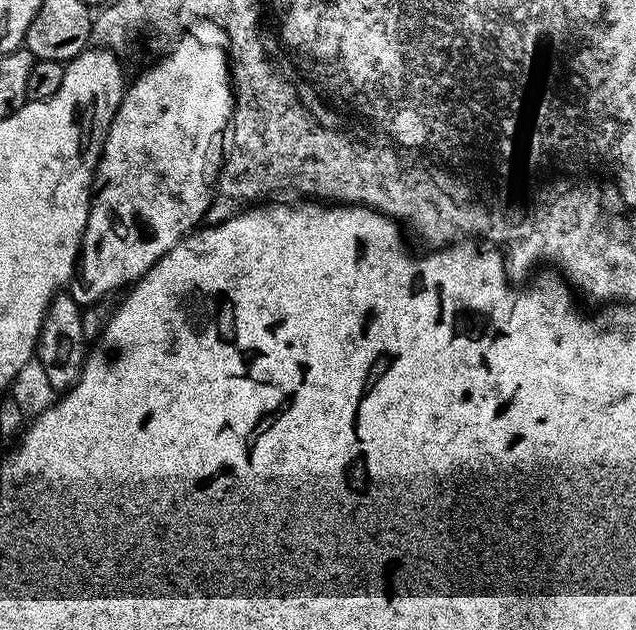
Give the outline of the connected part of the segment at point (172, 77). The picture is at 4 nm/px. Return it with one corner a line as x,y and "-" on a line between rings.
193,37
180,41
160,58
162,61
158,65
151,66
134,81
132,78
115,111
115,119
111,119
89,199
87,227
79,254
79,280
71,289
75,303
82,307
104,301
113,295
109,293
124,290
137,282
155,262
167,255
167,251
171,251
171,247
202,224
215,200
219,153
209,148
220,133
222,136
226,132
233,115
231,61
224,48
204,45

